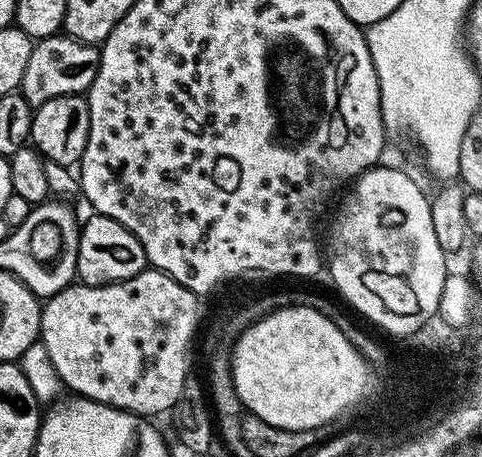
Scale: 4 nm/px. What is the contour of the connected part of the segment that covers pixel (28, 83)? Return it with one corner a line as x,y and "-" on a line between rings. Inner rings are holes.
55,33
50,38
38,38
33,42
31,60
27,60
19,92
33,108
55,96
84,95
95,80
100,63
101,52
94,43
80,42
60,33

